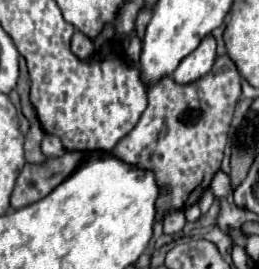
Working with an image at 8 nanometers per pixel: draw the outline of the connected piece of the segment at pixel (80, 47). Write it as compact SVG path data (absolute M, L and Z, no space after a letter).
M75 30L73 38L71 38L71 50L75 52L75 56L87 60L87 58L91 58L91 54L95 52L95 50L93 50L93 40L91 40L89 36L85 36L83 32Z

